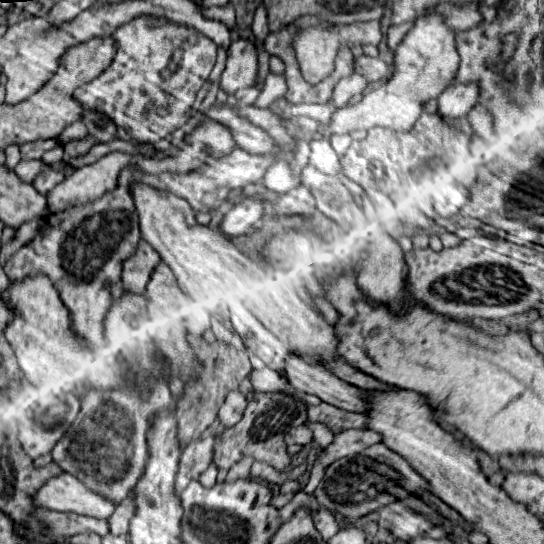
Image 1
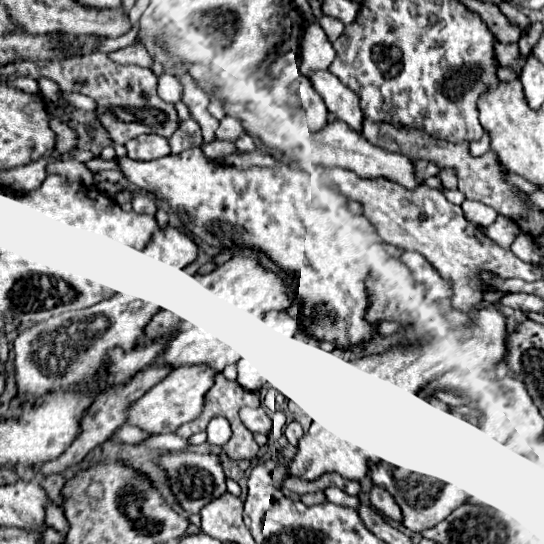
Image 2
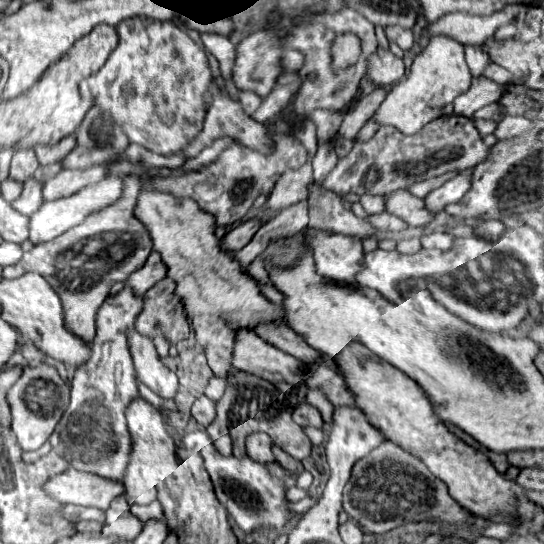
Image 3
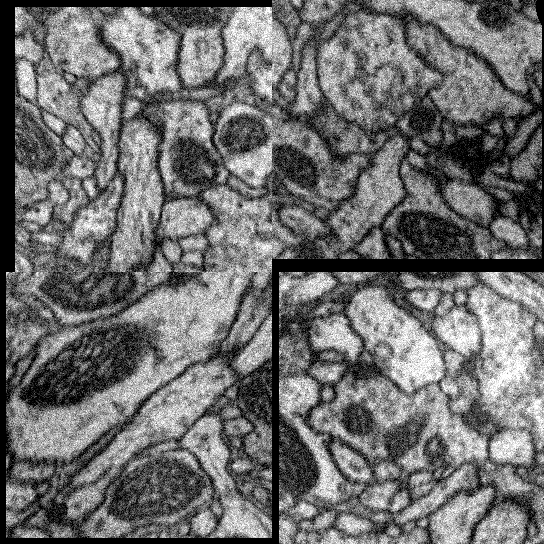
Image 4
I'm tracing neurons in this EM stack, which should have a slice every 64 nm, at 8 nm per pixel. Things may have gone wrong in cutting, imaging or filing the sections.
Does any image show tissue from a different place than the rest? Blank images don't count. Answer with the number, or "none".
none

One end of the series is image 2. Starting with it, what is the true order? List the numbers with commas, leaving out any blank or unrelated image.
2, 1, 3, 4

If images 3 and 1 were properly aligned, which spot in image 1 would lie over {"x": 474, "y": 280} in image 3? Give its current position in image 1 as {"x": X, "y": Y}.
{"x": 471, "y": 287}

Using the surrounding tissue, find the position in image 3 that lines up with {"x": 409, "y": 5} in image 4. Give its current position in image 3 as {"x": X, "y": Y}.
{"x": 120, "y": 7}

